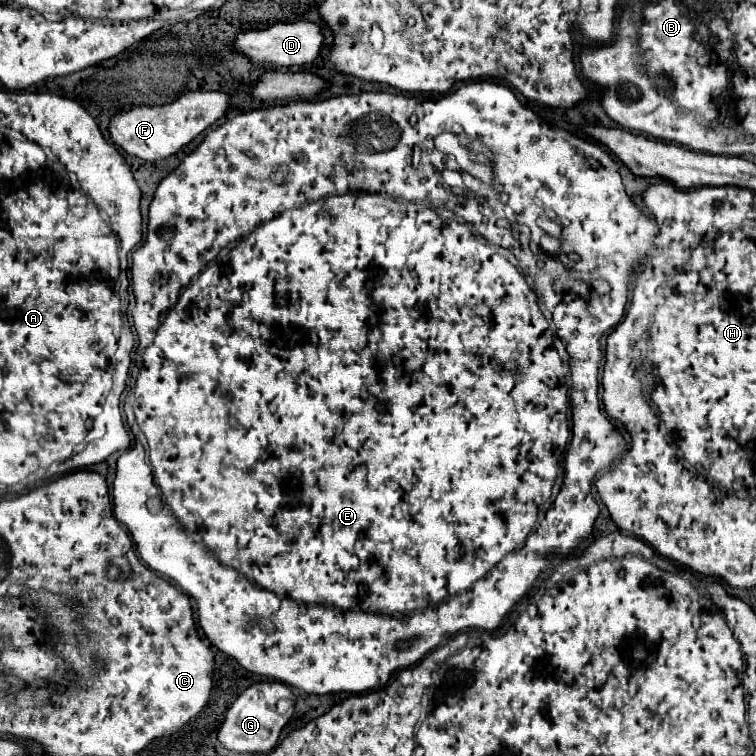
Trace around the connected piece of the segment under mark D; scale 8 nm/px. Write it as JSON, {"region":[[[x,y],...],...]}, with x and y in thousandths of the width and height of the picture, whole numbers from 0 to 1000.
{"region":[[[398,26],[388,32],[361,32],[358,37],[351,37],[351,40],[319,42],[311,53],[311,61],[313,66],[324,69],[327,74],[343,82],[361,82],[369,87],[403,87],[422,74],[425,63],[430,61],[430,48],[419,32]]]}

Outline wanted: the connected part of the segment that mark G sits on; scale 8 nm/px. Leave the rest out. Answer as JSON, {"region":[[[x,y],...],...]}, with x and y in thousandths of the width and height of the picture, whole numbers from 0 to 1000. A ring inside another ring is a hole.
{"region":[[[364,899],[337,902],[300,939],[300,947],[290,966],[290,981],[308,995],[329,995],[329,997],[356,995],[369,979],[372,963],[382,955],[388,934],[390,921],[380,905]]]}

